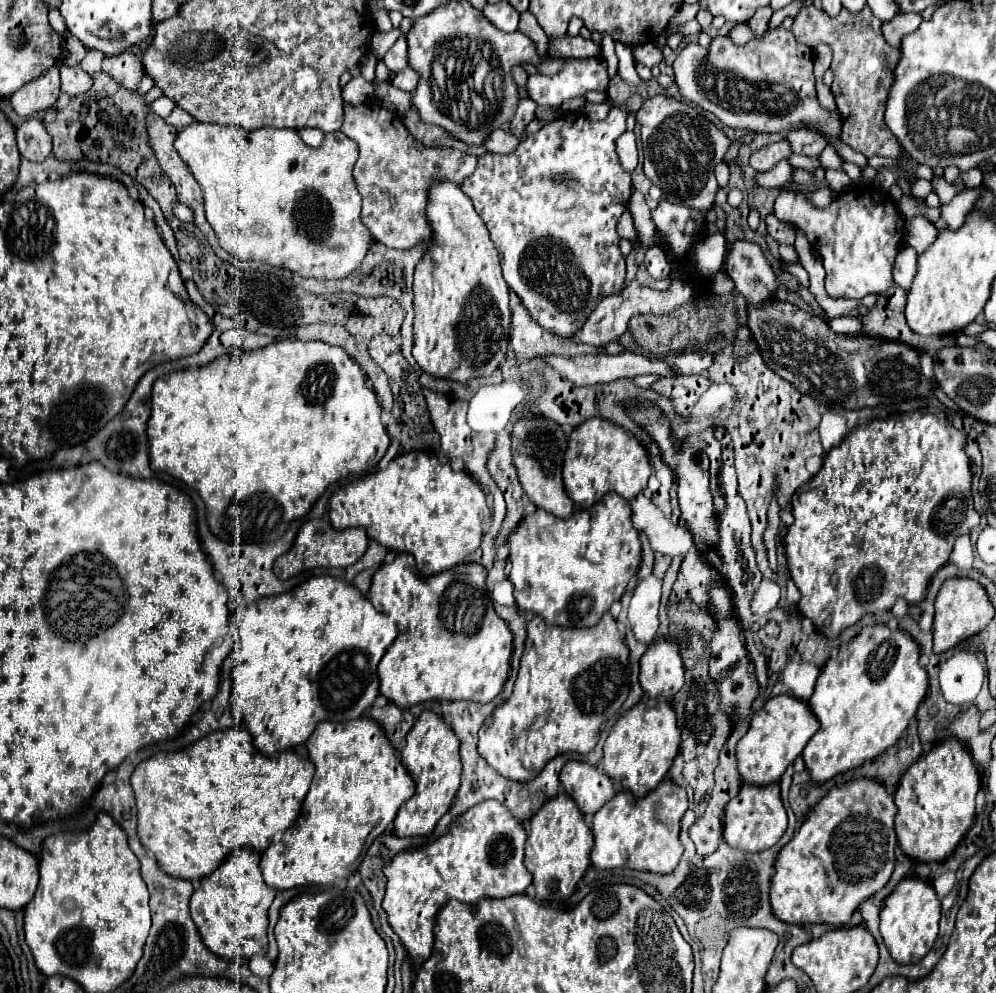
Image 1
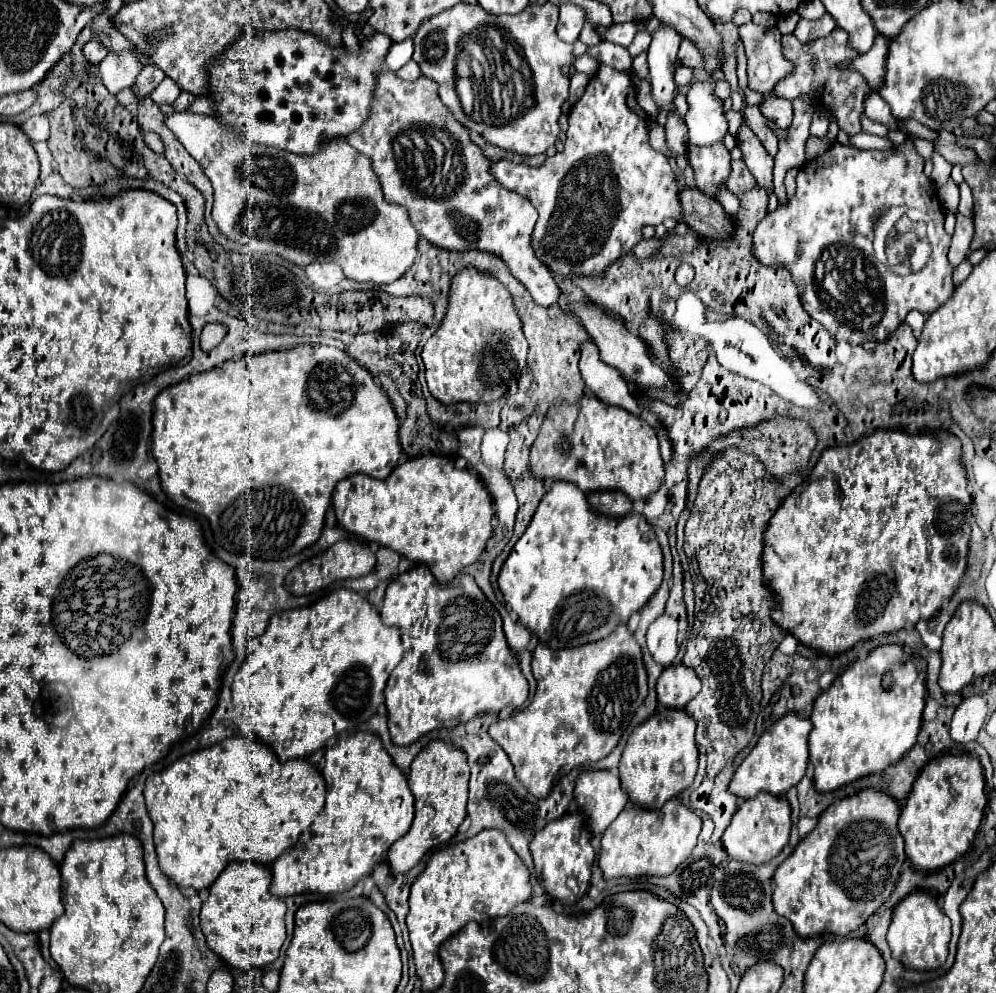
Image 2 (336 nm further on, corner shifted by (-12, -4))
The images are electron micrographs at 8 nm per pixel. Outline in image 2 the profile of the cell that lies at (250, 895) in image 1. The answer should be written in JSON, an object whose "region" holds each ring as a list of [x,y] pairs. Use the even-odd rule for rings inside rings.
{"region":[[[230,862],[230,866],[226,866],[226,870],[222,870],[222,874],[210,886],[210,896],[200,910],[200,926],[210,950],[214,950],[222,960],[226,960],[234,968],[252,970],[268,966],[278,958],[280,948],[286,940],[284,914],[286,914],[284,900],[270,894],[270,868],[254,862]]]}

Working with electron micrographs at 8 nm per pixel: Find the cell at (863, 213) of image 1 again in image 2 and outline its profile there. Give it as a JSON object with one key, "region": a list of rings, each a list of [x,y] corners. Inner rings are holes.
{"region":[[[906,138],[892,150],[858,150],[852,146],[834,144],[822,156],[806,162],[800,168],[796,176],[796,194],[788,198],[784,206],[778,204],[776,212],[768,214],[758,224],[752,236],[752,254],[764,266],[780,266],[788,270],[798,286],[804,310],[838,342],[844,340],[856,346],[868,342],[886,342],[886,338],[890,338],[904,322],[908,312],[918,310],[928,316],[954,292],[954,268],[946,256],[950,248],[950,234],[944,230],[944,210],[940,198],[936,196],[936,186],[924,174],[924,158],[916,152],[912,138]],[[898,206],[906,206],[906,210],[914,212],[914,220],[924,222],[926,230],[924,234],[920,230],[918,248],[912,248],[912,262],[888,266],[876,258],[874,236],[880,218]]]}

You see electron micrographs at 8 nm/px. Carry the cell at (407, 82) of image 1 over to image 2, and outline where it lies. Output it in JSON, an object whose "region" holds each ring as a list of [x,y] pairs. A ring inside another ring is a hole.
{"region":[[[410,60],[408,64],[404,64],[404,66],[396,72],[396,76],[402,78],[402,80],[416,80],[420,74],[422,74],[422,72],[420,72],[420,68],[418,68],[418,64],[416,64],[414,60]]]}

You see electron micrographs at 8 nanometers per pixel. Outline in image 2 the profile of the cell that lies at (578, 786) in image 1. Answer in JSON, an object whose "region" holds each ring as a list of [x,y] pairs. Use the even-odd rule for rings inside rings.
{"region":[[[608,770],[582,772],[576,780],[574,798],[592,834],[602,834],[628,802],[620,778]]]}

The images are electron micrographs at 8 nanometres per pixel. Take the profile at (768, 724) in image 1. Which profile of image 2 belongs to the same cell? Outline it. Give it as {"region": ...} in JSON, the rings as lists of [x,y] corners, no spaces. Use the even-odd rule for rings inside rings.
{"region":[[[794,712],[782,716],[778,722],[774,722],[758,738],[752,752],[736,768],[736,774],[730,780],[730,792],[734,792],[742,800],[752,798],[758,792],[770,792],[774,796],[784,796],[786,790],[796,786],[800,782],[800,778],[806,774],[810,730],[812,730],[812,722]]]}

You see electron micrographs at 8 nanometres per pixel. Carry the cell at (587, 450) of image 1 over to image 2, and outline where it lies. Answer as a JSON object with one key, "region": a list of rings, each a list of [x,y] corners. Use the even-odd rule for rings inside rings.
{"region":[[[582,394],[576,402],[558,400],[548,408],[548,414],[542,422],[538,438],[530,452],[530,474],[536,478],[550,480],[566,480],[580,486],[582,492],[606,492],[620,490],[630,496],[630,500],[644,500],[654,494],[664,482],[664,460],[660,456],[660,444],[656,436],[656,428],[648,424],[644,418],[626,412],[624,408],[610,406],[602,402],[598,396]]]}

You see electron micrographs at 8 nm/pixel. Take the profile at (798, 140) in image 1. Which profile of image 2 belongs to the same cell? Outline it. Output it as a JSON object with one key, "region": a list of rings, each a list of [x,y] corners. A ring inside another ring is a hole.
{"region":[[[764,96],[762,100],[762,114],[774,122],[778,128],[786,128],[790,126],[792,122],[792,116],[794,116],[794,110],[792,110],[792,104],[786,100],[786,98],[778,98],[778,96]]]}

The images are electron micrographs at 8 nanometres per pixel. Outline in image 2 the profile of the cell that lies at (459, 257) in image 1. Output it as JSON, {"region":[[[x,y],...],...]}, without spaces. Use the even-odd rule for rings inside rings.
{"region":[[[478,270],[458,272],[452,280],[448,312],[440,328],[432,334],[432,338],[426,342],[422,350],[430,394],[442,404],[494,402],[508,392],[514,380],[518,380],[522,368],[526,366],[526,354],[528,354],[528,342],[522,332],[522,322],[516,316],[510,292],[490,274],[482,274]]]}

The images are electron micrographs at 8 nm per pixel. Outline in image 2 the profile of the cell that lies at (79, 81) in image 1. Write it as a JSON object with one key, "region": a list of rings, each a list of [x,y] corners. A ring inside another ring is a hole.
{"region":[[[92,38],[86,46],[84,46],[84,56],[86,56],[86,60],[90,62],[90,64],[100,64],[102,62],[102,58],[108,54],[108,48],[100,42],[100,40],[96,40],[96,38]]]}

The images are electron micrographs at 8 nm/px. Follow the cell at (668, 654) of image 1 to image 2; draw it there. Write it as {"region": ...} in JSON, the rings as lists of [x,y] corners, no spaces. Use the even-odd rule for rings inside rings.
{"region":[[[684,664],[668,666],[658,678],[656,690],[660,704],[682,710],[700,692],[700,678],[692,668],[686,668]]]}

